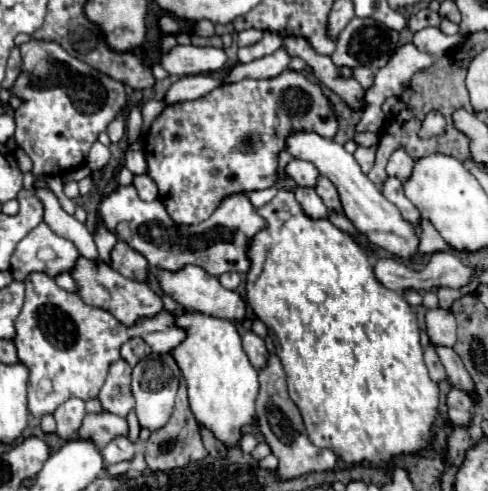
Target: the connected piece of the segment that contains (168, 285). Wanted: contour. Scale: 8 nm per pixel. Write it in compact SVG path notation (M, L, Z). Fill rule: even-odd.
M186 265L178 271L166 271L166 269L156 269L156 281L160 285L160 289L170 295L178 305L182 305L188 311L202 311L204 315L212 315L212 317L222 317L222 319L230 319L230 321L240 321L246 313L246 303L244 299L236 293L236 291L228 291L220 285L220 281L212 275L208 275L202 267L196 265Z

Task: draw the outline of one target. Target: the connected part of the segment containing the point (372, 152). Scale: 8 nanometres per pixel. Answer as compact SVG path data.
M372 145L372 147L358 147L358 149L354 151L354 157L356 157L356 161L360 163L360 167L362 167L364 173L368 173L368 171L372 169L374 157L376 157L376 149L378 149L378 145Z

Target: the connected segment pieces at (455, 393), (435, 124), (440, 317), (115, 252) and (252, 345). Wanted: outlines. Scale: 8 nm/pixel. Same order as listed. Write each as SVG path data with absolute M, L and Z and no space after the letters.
M452 385L450 391L446 393L446 405L448 405L448 415L454 425L466 425L470 421L472 401L462 389L456 389L456 385Z
M432 111L426 115L424 123L422 123L422 129L420 129L420 137L428 139L432 135L442 135L444 133L444 127L446 127L446 119L442 117L442 113L438 111Z
M441 308L427 310L425 324L432 343L448 347L456 343L456 320L450 311Z
M118 241L112 247L110 265L124 277L136 279L136 281L144 281L148 273L148 261L144 261L144 257L136 253L130 245L124 245L124 241Z
M248 331L248 333L242 337L242 347L244 347L244 353L248 355L250 363L252 363L256 369L260 369L260 367L266 365L268 351L266 351L264 341L262 341L256 333Z

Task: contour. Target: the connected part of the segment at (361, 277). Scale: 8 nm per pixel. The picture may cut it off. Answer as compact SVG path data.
M278 189L276 197L266 203L266 207L256 209L260 217L266 221L266 229L256 233L252 241L248 243L248 259L250 259L250 271L246 275L246 303L252 307L256 317L268 327L268 335L274 341L276 355L280 357L280 363L286 371L288 381L288 393L290 399L296 403L296 407L302 413L308 437L318 447L328 447L336 455L340 455L346 463L364 463L368 461L374 467L386 467L388 459L398 453L416 453L420 449L432 447L432 435L434 435L434 423L438 419L438 385L430 381L428 369L422 361L422 347L420 347L420 331L416 323L416 315L412 307L404 301L404 297L396 295L394 291L380 285L380 281L374 275L374 267L370 263L370 257L360 249L358 243L346 233L342 233L336 225L332 225L328 219L312 219L308 217L300 203L296 201L294 193L290 189Z

